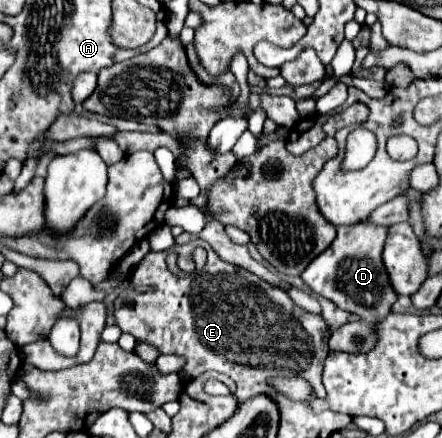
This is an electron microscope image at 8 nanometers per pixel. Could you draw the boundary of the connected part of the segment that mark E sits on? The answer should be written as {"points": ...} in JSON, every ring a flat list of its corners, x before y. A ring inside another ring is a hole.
{"points":[[203,246,209,254,205,268,199,274,175,276,165,266,167,250,163,252,149,252,141,264,133,270,131,280,133,284,139,282,139,290,125,286,115,300,115,320,123,332,133,334,137,340,147,340,149,344,157,346,161,354,181,354,187,358,185,372,193,378,205,370,217,370,227,374,237,384,237,400,247,400,255,394,273,394,269,386,269,378,289,378,301,376,305,378,313,394,317,398,325,398,325,388,321,382,321,372,325,356,329,352,329,332,327,324,321,316,309,314,295,306,289,298,289,292,283,286,273,286,259,276,223,262,211,246]]}

